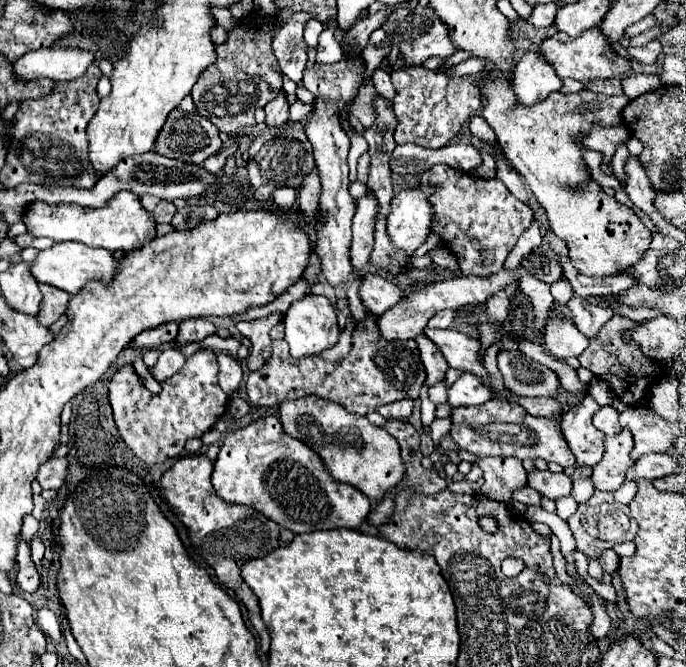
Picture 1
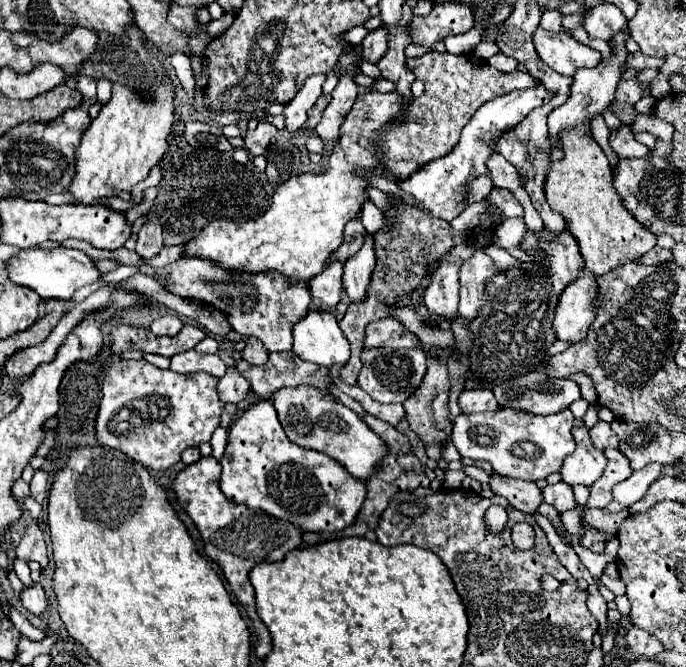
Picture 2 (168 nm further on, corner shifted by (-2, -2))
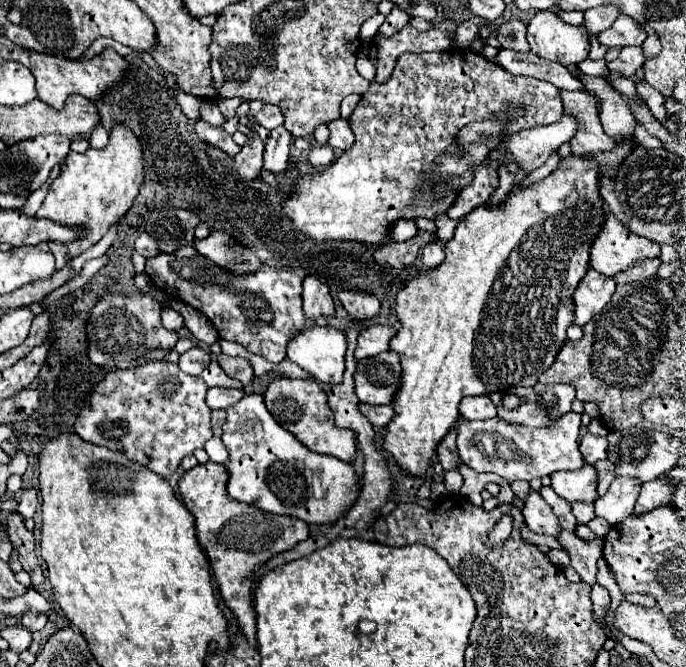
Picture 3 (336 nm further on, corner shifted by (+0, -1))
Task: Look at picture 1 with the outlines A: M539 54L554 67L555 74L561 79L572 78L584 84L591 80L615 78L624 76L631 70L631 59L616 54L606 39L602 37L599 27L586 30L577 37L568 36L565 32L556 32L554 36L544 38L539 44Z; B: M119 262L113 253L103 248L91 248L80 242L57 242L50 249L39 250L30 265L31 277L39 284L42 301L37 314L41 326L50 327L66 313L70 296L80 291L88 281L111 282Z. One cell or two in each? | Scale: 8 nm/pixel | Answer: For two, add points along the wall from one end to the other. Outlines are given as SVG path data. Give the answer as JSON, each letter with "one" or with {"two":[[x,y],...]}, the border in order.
{"A":"one","B":{"two":[[39,285],[52,285],[71,294]]}}

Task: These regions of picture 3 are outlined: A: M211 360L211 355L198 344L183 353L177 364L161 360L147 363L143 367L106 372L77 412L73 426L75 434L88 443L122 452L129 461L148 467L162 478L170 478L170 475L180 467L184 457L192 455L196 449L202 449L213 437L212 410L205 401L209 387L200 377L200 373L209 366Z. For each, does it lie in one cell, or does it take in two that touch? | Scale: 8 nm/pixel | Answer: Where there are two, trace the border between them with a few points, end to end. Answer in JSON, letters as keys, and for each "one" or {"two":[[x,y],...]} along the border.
{"A":{"two":[[177,363],[184,372],[199,376]]}}

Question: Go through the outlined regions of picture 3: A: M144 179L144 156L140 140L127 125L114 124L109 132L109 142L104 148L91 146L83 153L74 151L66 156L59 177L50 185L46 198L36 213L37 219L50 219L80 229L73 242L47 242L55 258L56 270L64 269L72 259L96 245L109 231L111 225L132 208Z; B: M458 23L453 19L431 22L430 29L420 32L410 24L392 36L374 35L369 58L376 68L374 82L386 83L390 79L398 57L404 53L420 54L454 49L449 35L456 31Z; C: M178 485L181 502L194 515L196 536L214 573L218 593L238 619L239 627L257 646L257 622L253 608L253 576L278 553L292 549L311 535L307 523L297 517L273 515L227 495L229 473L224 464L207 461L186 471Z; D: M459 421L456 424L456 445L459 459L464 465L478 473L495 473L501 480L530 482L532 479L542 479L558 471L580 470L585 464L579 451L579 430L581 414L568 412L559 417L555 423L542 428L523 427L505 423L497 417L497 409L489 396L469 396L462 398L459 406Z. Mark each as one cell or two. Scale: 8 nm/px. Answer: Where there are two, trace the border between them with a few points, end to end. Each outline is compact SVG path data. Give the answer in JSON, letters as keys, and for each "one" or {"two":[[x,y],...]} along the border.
{"A":"one","B":"one","C":"one","D":{"two":[[496,416],[473,420],[460,418]]}}

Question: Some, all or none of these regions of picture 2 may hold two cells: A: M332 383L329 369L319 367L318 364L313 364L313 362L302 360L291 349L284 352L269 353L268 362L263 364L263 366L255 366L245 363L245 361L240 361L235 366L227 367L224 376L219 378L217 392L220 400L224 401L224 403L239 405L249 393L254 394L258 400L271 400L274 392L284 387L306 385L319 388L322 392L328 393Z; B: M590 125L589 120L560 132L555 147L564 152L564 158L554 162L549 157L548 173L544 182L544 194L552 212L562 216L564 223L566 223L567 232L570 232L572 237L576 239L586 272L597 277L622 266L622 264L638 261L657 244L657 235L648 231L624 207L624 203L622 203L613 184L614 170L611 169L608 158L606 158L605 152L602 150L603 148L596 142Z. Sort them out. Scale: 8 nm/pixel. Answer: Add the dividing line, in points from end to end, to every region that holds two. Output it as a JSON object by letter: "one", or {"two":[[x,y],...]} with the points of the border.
{"A":{"two":[[235,365],[237,371],[249,384],[250,392]]},"B":"one"}

